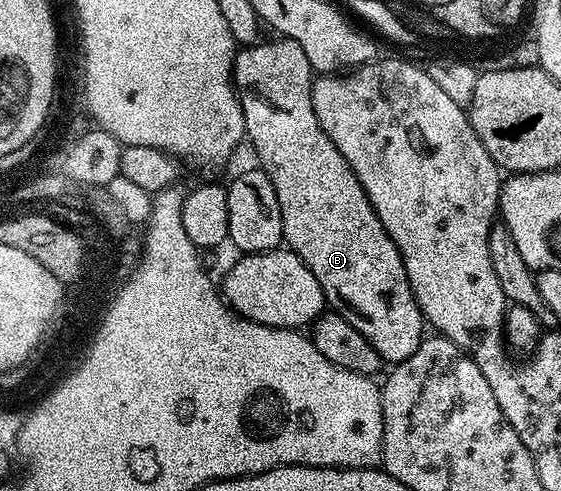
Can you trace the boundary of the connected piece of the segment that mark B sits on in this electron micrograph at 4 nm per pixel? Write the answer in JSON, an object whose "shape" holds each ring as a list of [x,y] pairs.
{"shape":[[[275,40],[241,48],[232,63],[232,80],[240,99],[247,140],[252,140],[252,149],[260,160],[257,161],[259,168],[274,183],[274,195],[278,195],[278,207],[282,207],[284,241],[314,271],[325,302],[371,343],[381,362],[399,363],[410,359],[426,336],[426,322],[412,294],[402,255],[386,227],[382,227],[350,163],[330,143],[318,123],[318,115],[314,115],[314,70],[306,59],[306,51],[293,41]]]}

